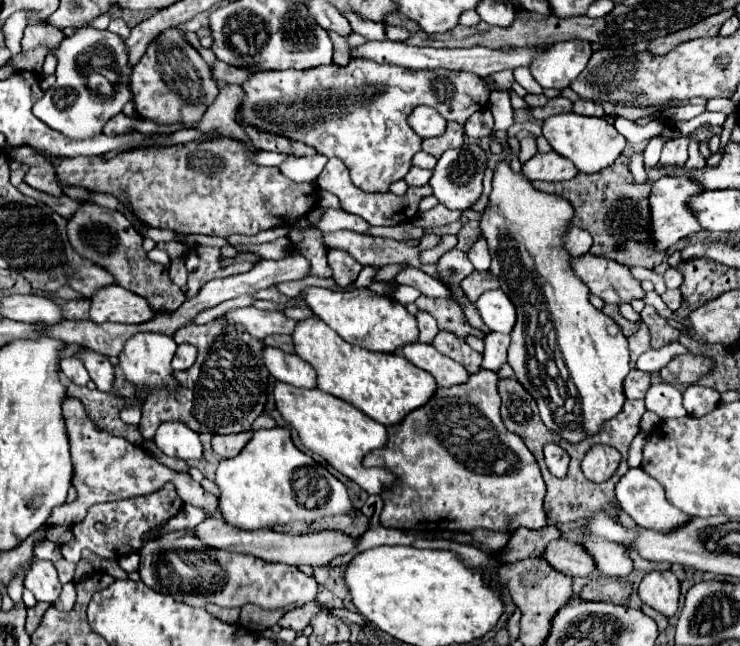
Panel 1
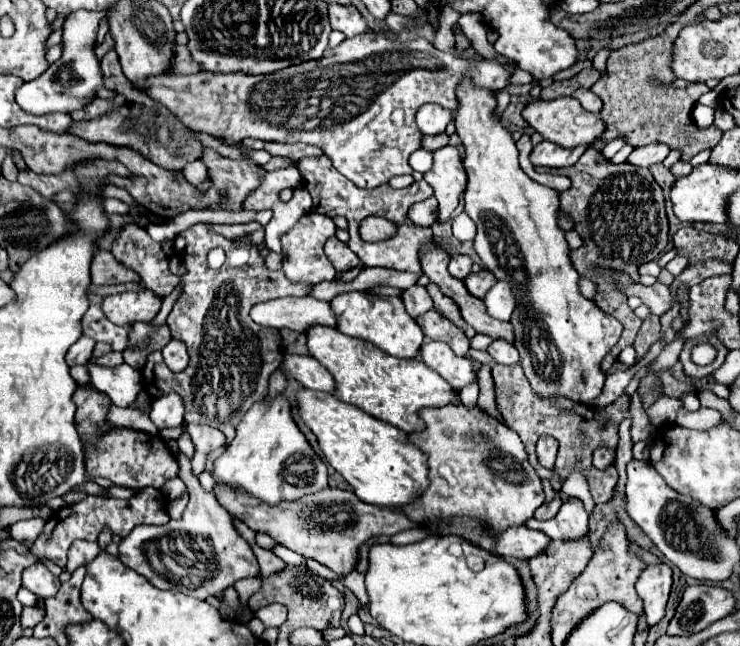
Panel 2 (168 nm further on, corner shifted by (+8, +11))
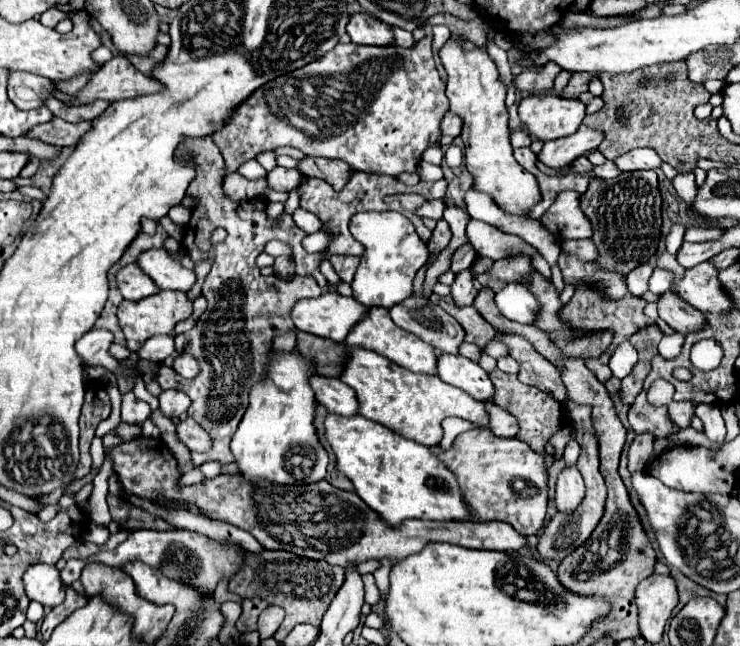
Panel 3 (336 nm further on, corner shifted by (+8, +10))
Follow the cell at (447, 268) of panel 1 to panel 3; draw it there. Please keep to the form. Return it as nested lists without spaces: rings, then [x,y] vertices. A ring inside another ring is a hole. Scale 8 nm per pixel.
[[[470,270],[458,272],[456,278],[454,278],[454,282],[452,282],[452,286],[450,286],[450,290],[452,290],[450,294],[452,294],[452,298],[454,298],[454,302],[458,306],[470,306],[472,300],[474,300],[474,296],[476,296],[476,288],[472,286],[472,274],[470,274]]]

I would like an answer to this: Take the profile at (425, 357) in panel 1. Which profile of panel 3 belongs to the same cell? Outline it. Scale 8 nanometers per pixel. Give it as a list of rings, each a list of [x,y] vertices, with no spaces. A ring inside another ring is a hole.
[[[440,354],[436,372],[444,382],[462,388],[464,392],[468,392],[472,398],[480,402],[490,400],[494,396],[494,386],[488,374],[476,362],[460,354]]]

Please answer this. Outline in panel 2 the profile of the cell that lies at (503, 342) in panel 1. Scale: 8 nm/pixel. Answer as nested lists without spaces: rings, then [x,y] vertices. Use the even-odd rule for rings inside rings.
[[[494,339],[492,345],[488,347],[488,353],[492,355],[492,359],[500,365],[514,365],[518,361],[518,351],[514,345],[510,345],[508,341],[502,339]]]

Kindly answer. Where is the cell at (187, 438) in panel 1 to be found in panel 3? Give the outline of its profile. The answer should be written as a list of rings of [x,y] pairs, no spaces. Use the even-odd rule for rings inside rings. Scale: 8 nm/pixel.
[[[164,390],[160,396],[160,412],[166,418],[178,418],[190,408],[190,398],[180,390]]]

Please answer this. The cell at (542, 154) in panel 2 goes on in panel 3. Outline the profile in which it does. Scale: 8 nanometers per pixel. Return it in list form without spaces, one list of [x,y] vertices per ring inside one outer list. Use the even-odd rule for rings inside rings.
[[[580,126],[578,134],[574,136],[544,142],[544,148],[538,154],[538,160],[554,170],[562,170],[562,168],[568,168],[578,156],[584,156],[596,150],[600,142],[602,142],[602,134],[598,134],[598,130]]]

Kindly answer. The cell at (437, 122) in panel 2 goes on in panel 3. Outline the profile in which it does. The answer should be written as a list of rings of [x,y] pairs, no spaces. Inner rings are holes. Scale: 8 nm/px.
[[[446,112],[444,114],[444,118],[442,118],[442,122],[440,122],[440,132],[442,134],[448,134],[448,136],[452,136],[452,138],[456,138],[458,134],[460,134],[460,128],[462,128],[462,120],[454,114],[454,112]]]

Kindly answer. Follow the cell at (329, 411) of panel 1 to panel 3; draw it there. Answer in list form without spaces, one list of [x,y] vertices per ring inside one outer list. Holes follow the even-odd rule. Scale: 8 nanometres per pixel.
[[[328,412],[324,428],[326,440],[338,460],[336,468],[352,480],[358,496],[390,526],[406,518],[468,520],[468,510],[462,502],[458,484],[454,484],[454,476],[426,446],[362,416],[346,418]]]

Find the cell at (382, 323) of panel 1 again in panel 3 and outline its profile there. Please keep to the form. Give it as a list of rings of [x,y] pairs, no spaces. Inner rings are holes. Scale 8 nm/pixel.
[[[372,306],[368,308],[366,316],[354,324],[354,328],[350,330],[350,334],[346,336],[346,344],[348,346],[362,346],[362,348],[370,348],[376,350],[378,354],[386,356],[388,360],[396,362],[402,368],[408,368],[412,372],[424,372],[424,374],[434,374],[436,370],[436,354],[434,348],[430,344],[426,344],[424,340],[420,340],[416,334],[404,332],[402,328],[394,326],[390,314],[386,308],[382,306]]]

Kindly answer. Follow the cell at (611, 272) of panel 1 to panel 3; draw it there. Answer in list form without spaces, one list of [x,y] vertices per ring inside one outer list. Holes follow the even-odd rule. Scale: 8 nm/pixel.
[[[664,292],[658,298],[656,306],[658,306],[660,318],[680,334],[698,330],[698,326],[702,326],[702,322],[704,322],[704,316],[700,310],[694,310],[682,298],[678,298],[670,292]]]

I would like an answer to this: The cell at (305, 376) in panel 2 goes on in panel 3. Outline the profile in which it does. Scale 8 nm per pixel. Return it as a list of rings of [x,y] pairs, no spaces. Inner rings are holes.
[[[314,374],[310,376],[310,386],[318,402],[322,402],[328,412],[334,412],[340,416],[358,414],[358,400],[354,398],[354,390],[350,390],[350,386],[346,386],[338,378]]]

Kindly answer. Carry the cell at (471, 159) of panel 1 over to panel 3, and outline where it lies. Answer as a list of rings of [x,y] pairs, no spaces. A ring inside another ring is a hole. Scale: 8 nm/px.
[[[426,200],[422,204],[422,208],[418,208],[418,216],[428,216],[434,220],[440,220],[444,214],[444,208],[446,208],[444,200]]]

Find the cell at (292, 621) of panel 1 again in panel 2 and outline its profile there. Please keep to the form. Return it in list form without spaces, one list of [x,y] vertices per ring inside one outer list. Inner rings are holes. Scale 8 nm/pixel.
[[[272,603],[258,609],[256,617],[264,623],[264,627],[280,627],[286,621],[286,607],[280,603]]]

